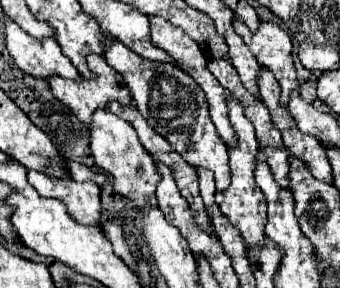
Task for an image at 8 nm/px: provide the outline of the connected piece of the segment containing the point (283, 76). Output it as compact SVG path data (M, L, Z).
M236 18L234 28L242 36L250 52L256 56L260 66L268 68L274 74L274 78L282 88L282 96L280 96L282 104L284 108L288 108L290 96L300 90L296 70L294 70L294 60L292 60L290 36L278 24L272 22L260 22L258 32L252 34L248 26L240 22L240 18Z

